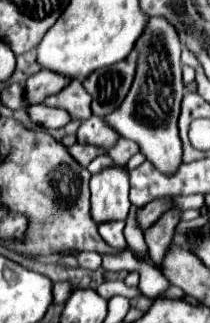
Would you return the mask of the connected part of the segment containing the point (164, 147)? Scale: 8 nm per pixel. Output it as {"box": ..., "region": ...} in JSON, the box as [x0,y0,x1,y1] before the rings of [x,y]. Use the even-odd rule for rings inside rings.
{"box":[104,17,184,175],"region":[[[150,17],[148,29],[142,33],[140,41],[136,43],[136,49],[140,51],[140,57],[132,89],[122,101],[122,105],[114,113],[106,115],[104,121],[120,137],[136,141],[140,145],[140,151],[158,171],[162,171],[164,175],[172,175],[182,163],[178,115],[180,115],[180,101],[184,95],[180,41],[176,37],[176,29],[172,29],[172,25],[168,25],[168,21],[164,19]]]}

